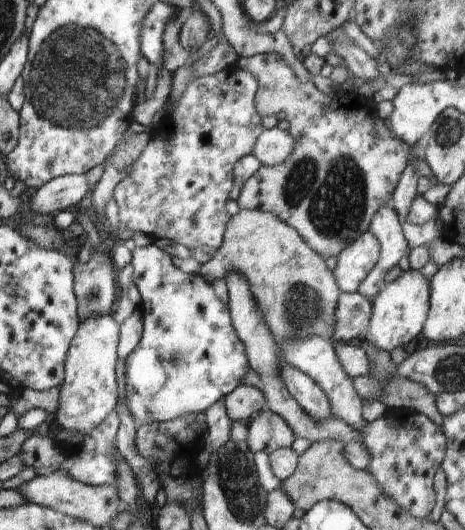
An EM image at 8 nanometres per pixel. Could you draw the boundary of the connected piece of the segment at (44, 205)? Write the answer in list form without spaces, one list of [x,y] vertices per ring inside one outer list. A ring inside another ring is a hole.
[[[85,174],[63,175],[51,179],[30,192],[31,210],[37,214],[75,210],[90,190]]]

